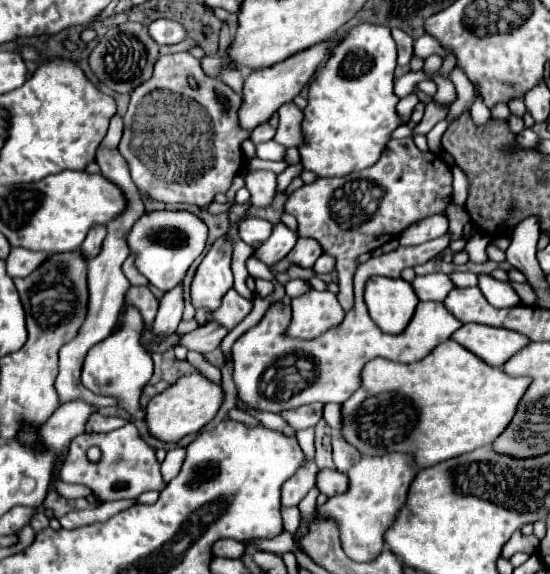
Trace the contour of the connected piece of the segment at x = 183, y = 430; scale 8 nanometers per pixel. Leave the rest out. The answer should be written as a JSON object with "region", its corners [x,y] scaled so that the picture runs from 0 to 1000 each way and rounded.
{"region":[[[362,648],[336,652],[300,683],[275,693],[275,700],[267,707],[271,749],[282,763],[289,763],[296,770],[322,770],[340,756],[358,756],[373,739],[380,739],[391,728],[395,714],[405,704],[405,693],[409,693],[409,686],[398,669],[380,666],[380,659],[373,659]]]}

